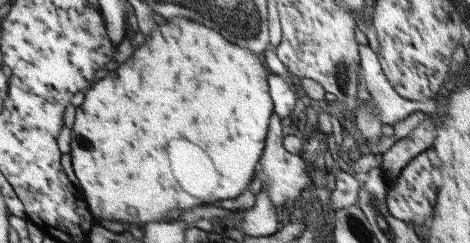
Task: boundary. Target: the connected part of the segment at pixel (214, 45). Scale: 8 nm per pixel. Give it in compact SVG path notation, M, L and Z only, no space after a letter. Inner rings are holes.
M173 16L168 18L165 24L158 24L158 28L152 32L152 36L146 40L142 48L134 52L130 60L126 60L118 70L112 70L106 78L96 82L88 94L84 104L78 106L76 110L76 122L72 128L72 142L70 142L70 156L74 164L74 172L78 176L78 184L82 188L89 210L98 221L118 220L118 222L128 224L138 224L138 227L151 222L163 222L170 210L174 210L174 204L178 208L194 208L200 204L212 204L222 200L238 199L244 190L247 190L254 166L258 164L264 150L264 140L268 132L268 122L272 118L274 103L269 93L268 74L266 68L262 66L262 61L251 49L242 48L237 44L232 44L226 40L219 32L198 24L187 18ZM124 210L134 212L136 218L124 218Z

